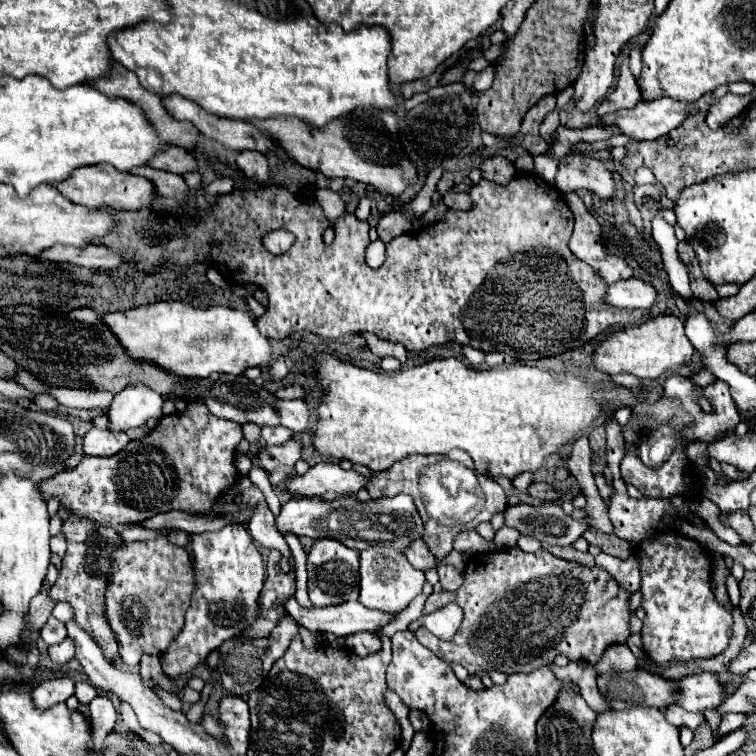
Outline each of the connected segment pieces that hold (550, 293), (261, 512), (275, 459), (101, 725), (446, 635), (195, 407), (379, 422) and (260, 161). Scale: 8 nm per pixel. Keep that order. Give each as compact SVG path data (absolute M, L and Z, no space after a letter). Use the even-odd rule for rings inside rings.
M519 173L515 175L507 185L497 185L497 183L491 183L491 181L485 181L481 179L477 185L471 187L469 191L471 199L473 199L473 209L471 211L453 211L449 209L445 213L445 217L429 227L423 227L423 229L417 229L417 231L407 231L399 237L395 237L389 245L387 245L387 259L385 263L379 267L379 269L371 269L367 267L365 263L365 249L369 245L369 223L367 221L361 221L357 219L353 213L345 213L341 215L339 219L333 221L333 229L335 229L335 241L331 245L325 245L323 243L323 231L327 227L331 227L331 221L325 219L321 207L317 201L313 203L307 203L307 201L301 201L297 199L293 193L289 193L287 189L283 187L265 187L265 189L249 189L249 191L233 191L233 193L227 193L227 195L221 195L209 209L207 213L195 213L195 215L175 215L175 213L165 213L165 211L155 211L151 207L147 209L137 209L137 211L113 211L109 207L99 207L101 211L109 213L111 217L115 217L115 223L117 227L111 229L105 239L93 239L93 245L103 245L103 247L111 247L113 251L123 253L131 253L131 267L137 269L137 271L143 271L147 275L155 273L159 267L163 267L165 263L175 263L179 267L189 267L193 263L209 263L211 267L215 267L227 281L235 283L235 285L255 285L255 287L263 287L267 297L269 297L269 305L267 305L267 315L255 319L257 323L257 329L267 335L269 339L285 339L289 337L291 333L295 331L311 331L319 337L325 337L325 339L339 339L347 333L375 333L379 339L383 341L391 341L391 343L401 343L407 351L423 351L431 345L441 345L441 343L449 343L449 341L455 341L459 345L469 345L473 349L481 349L485 353L489 351L501 351L501 353L507 353L507 355L513 355L517 361L533 361L533 359L541 359L543 355L553 355L557 351L569 351L569 349L577 349L585 343L589 343L591 339L595 339L599 333L603 331L611 331L613 327L619 329L619 327L625 327L625 325L639 325L643 323L645 319L649 319L649 313L643 309L643 311L621 311L621 309L613 309L613 307L605 307L605 303L601 303L601 299L605 297L605 291L607 291L607 283L601 283L601 279L597 279L597 273L581 263L567 247L567 241L571 237L571 231L573 231L573 213L571 209L567 207L567 203L563 201L563 197L559 195L557 189L553 189L551 185L547 185L539 175L535 173ZM275 229L287 229L295 235L295 243L291 245L291 249L283 255L271 255L261 239L275 231Z
M259 499L257 507L255 507L255 515L249 521L249 533L263 547L277 549L283 555L283 559L291 559L289 545L285 543L283 535L275 531L275 515L269 511L265 499Z
M287 441L285 445L259 449L257 461L259 467L267 471L271 485L279 485L291 477L295 463L299 461L299 455L301 455L299 441Z
M97 695L89 703L89 715L91 715L91 735L93 735L95 749L105 747L105 739L117 719L117 711L115 711L111 699L107 695Z
M449 603L449 605L433 611L433 613L423 615L423 617L412 622L408 629L415 632L421 626L427 627L435 637L449 641L457 633L461 619L463 619L461 607L457 603Z
M193 401L183 413L161 417L147 437L129 441L117 455L87 455L77 467L45 479L41 483L41 495L47 501L57 497L61 507L77 517L113 527L141 523L169 509L207 515L213 501L237 483L239 471L233 457L241 439L241 425L209 415L203 403Z
M315 353L313 359L315 377L323 387L323 399L317 407L319 423L313 435L315 451L333 459L349 459L371 471L385 471L399 459L415 453L445 455L451 449L463 449L473 457L477 473L513 479L523 471L537 471L543 459L557 453L565 443L573 443L579 431L587 431L597 417L605 417L609 401L635 399L633 391L625 387L613 385L613 389L607 389L605 383L585 381L573 375L559 379L551 371L525 365L475 369L458 358L449 357L432 359L419 367L403 367L399 373L375 373L339 361L329 353Z
M241 151L237 157L237 167L257 183L263 183L269 179L269 163L263 153L259 151Z

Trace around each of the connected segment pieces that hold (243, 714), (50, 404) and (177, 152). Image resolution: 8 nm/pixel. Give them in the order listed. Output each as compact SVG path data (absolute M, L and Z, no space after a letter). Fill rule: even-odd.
M225 695L219 701L219 721L225 725L225 737L229 749L235 755L245 755L249 748L251 729L248 704L237 695Z
M45 393L35 394L33 403L42 411L50 412L58 408L59 403L50 395Z
M165 147L165 151L159 151L157 155L153 155L153 159L149 159L147 163L153 169L161 169L161 171L171 171L177 175L183 175L187 171L195 171L197 169L197 161L193 159L191 153L187 153L185 149L179 147Z

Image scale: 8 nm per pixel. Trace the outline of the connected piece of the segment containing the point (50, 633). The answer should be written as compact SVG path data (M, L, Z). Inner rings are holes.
M49 617L47 623L39 629L39 635L47 645L55 645L55 643L61 643L67 637L67 629L61 621L57 621L55 617Z

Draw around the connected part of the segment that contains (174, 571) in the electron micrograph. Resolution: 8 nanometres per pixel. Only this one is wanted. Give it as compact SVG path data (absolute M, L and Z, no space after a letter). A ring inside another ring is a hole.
M167 537L137 541L137 543L123 543L117 547L117 551L111 555L111 569L107 579L107 591L105 591L105 619L111 627L111 631L117 637L119 643L119 655L125 665L135 667L139 665L141 655L145 653L157 653L161 651L161 641L165 639L165 647L173 641L177 631L183 627L183 617L191 605L191 595L195 587L195 571L189 553L183 547L171 545Z

